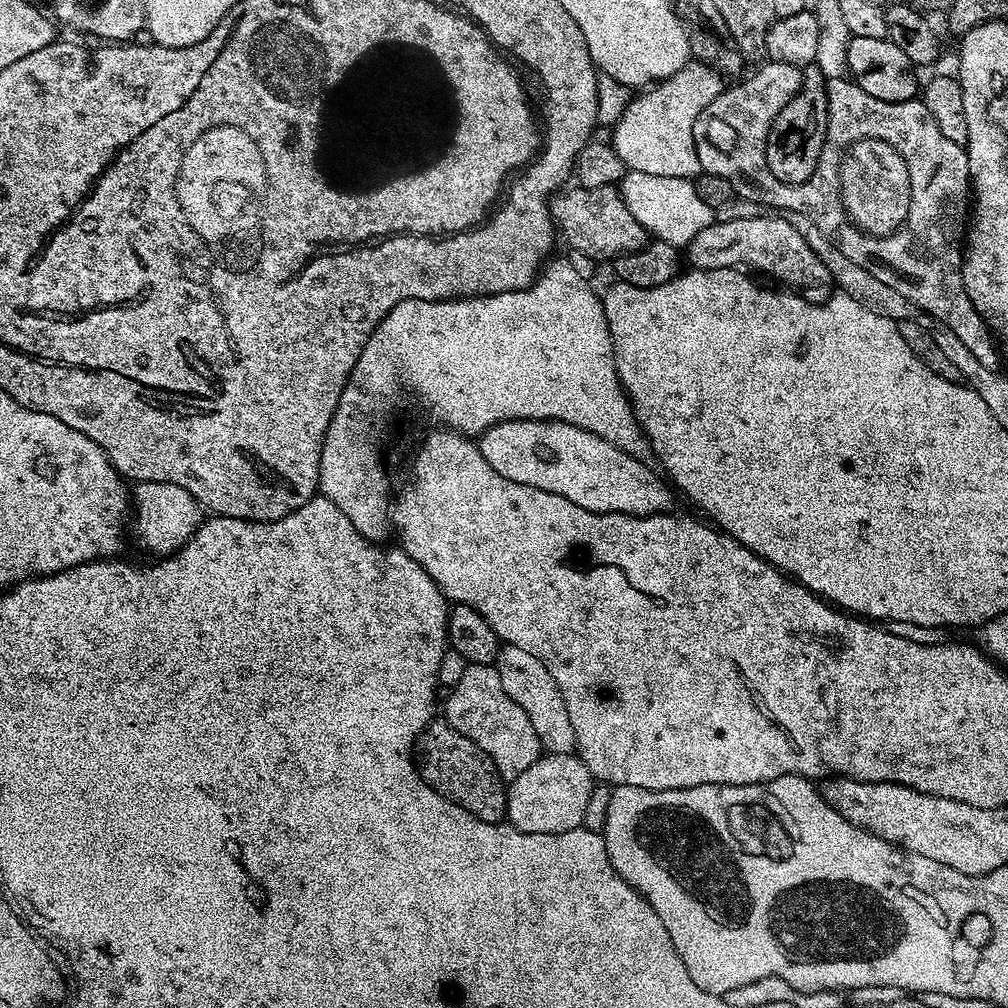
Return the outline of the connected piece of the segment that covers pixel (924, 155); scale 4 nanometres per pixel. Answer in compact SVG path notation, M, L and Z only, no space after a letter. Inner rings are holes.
M773 60L764 62L753 76L745 75L736 82L741 84L733 88L732 85L725 87L718 98L714 98L714 102L710 102L710 106L698 114L698 122L694 122L694 146L701 169L725 180L741 200L765 204L770 210L806 214L810 222L822 230L825 238L838 246L846 258L850 258L850 262L858 262L862 270L870 270L874 278L886 282L886 286L894 286L894 290L898 290L909 305L949 328L960 339L962 346L966 346L966 350L970 350L970 354L982 362L982 366L996 368L997 345L978 310L974 310L964 289L964 281L960 278L962 241L966 236L966 217L970 212L968 153L965 145L950 142L941 133L924 103L920 103L919 106L912 106L916 112L914 116L920 116L920 136L916 136L916 140L928 140L928 144L926 148L916 148L916 158L910 158L910 172L872 172L872 164L862 162L858 172L820 172L815 169L811 178L801 184L778 182L766 166L766 142L780 106L788 101L791 93L799 90L801 75L797 65Z

